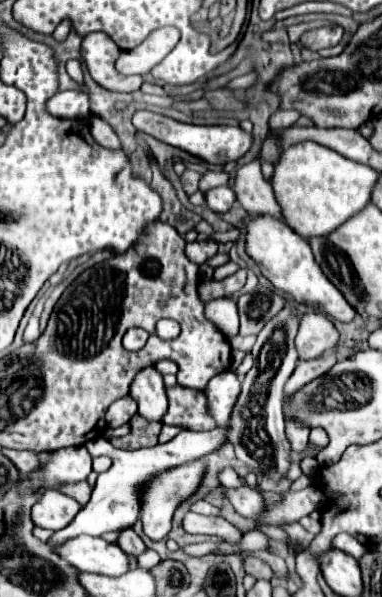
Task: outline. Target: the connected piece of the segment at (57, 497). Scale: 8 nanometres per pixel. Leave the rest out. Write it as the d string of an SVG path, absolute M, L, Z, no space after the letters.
M47 489L41 499L33 505L33 523L43 527L43 529L51 529L51 531L59 531L63 527L67 527L73 517L79 513L81 505L63 495L59 489Z

